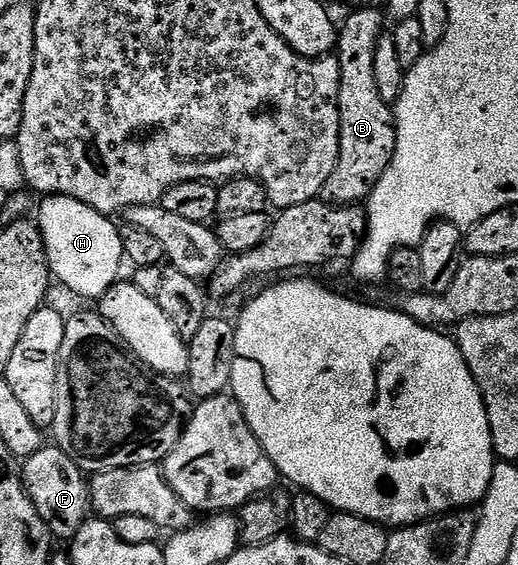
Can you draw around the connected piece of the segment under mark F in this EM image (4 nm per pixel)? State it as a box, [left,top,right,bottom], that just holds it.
[21,444,92,540]

